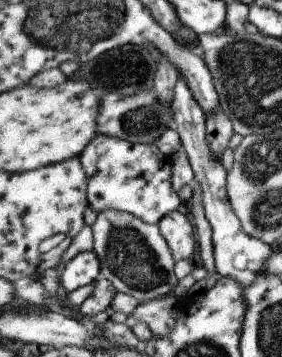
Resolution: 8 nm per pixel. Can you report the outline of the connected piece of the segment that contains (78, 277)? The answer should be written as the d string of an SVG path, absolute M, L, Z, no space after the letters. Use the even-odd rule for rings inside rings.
M95 251L83 252L60 268L61 291L73 292L96 283L101 276L100 256Z

